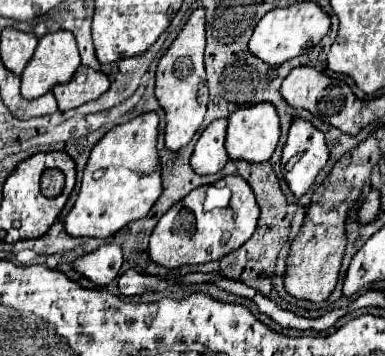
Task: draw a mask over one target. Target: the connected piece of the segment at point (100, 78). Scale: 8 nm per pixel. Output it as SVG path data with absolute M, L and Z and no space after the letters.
M79 66L71 82L55 86L51 92L57 98L59 110L71 110L81 104L97 100L101 94L109 90L109 84L111 82L103 72L91 70L87 66Z

